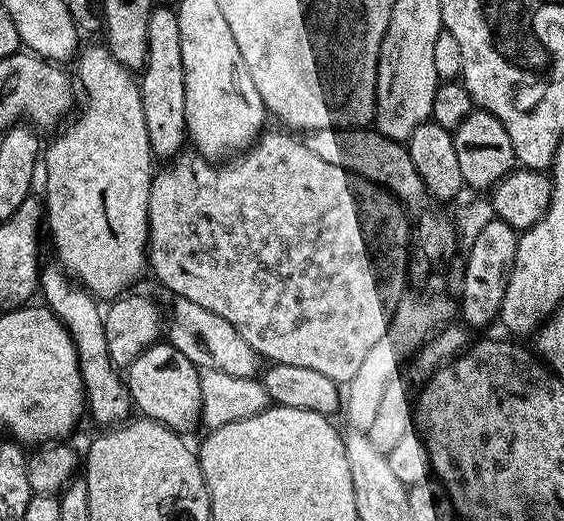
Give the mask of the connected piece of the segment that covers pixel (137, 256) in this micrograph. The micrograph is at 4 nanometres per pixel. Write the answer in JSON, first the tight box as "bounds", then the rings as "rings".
{"bounds":[44,45,156,301],"rings":[[[105,45],[83,46],[76,56],[77,63],[76,83],[80,88],[81,103],[83,99],[82,108],[80,103],[78,116],[76,111],[73,118],[53,136],[55,139],[44,147],[44,223],[47,228],[50,226],[50,239],[54,242],[54,251],[59,259],[57,262],[62,270],[85,287],[95,299],[113,301],[129,292],[138,274],[148,267],[148,197],[156,160],[150,153],[148,129],[144,129],[139,80],[124,65],[120,65],[116,57],[112,57]]]}

